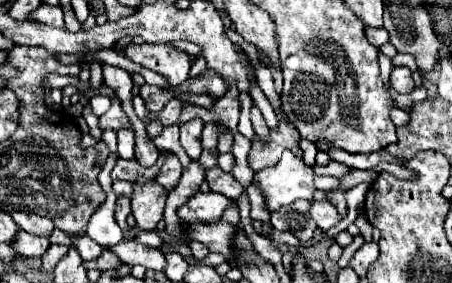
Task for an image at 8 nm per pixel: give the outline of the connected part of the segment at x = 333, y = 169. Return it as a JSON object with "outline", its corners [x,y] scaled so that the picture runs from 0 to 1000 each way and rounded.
{"outline":[[[728,569],[723,583],[697,583],[697,604],[701,604],[701,618],[737,618],[737,625],[763,625],[763,618],[772,618],[777,604],[785,604],[785,597],[777,597],[777,590],[768,590],[768,583],[759,583],[759,576],[750,576],[750,569]]]}

